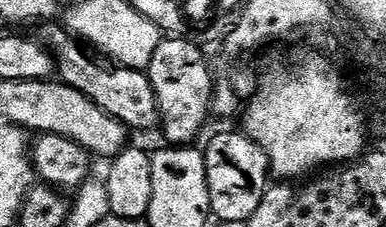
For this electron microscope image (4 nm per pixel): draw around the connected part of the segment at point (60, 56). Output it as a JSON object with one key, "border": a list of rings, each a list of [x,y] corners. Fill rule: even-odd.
{"border":[[[55,29],[49,30],[45,45],[53,54],[57,73],[63,84],[71,85],[77,91],[81,91],[90,101],[97,103],[101,111],[105,111],[110,117],[126,125],[128,130],[151,129],[154,125],[156,128],[160,124],[157,99],[153,95],[153,83],[144,70],[122,67],[106,69],[95,61],[86,61],[83,58],[84,46],[73,39],[72,34],[67,31],[58,33]]]}

